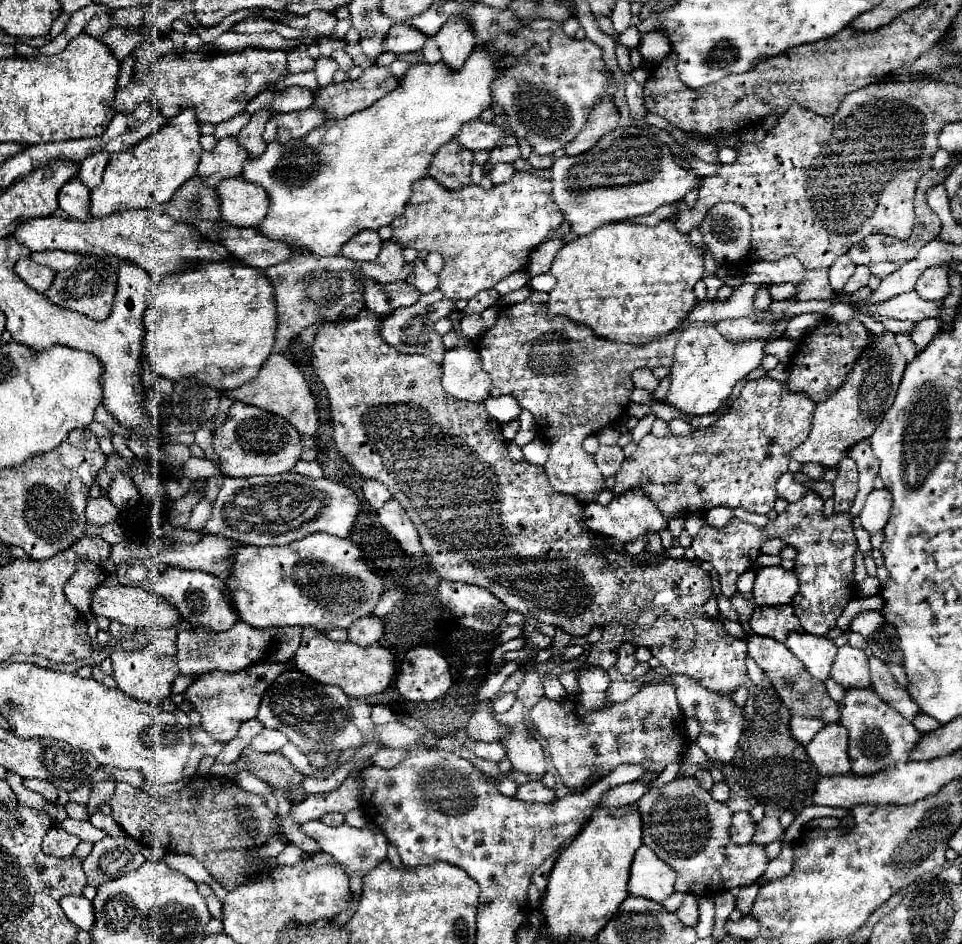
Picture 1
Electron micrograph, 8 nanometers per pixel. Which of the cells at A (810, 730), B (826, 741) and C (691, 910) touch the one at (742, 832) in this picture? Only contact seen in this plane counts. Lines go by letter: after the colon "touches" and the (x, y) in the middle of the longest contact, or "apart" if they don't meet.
A: apart
B: apart
C: apart

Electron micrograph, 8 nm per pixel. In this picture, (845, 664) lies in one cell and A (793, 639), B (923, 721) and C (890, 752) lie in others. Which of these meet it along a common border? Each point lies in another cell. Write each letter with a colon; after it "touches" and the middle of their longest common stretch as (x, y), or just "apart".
A: touches (833, 663)
B: apart
C: touches (858, 687)

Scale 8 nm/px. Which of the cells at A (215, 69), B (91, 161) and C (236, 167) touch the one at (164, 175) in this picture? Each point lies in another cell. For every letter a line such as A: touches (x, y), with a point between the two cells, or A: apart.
A: touches (185, 109)
B: touches (102, 172)
C: touches (197, 163)

